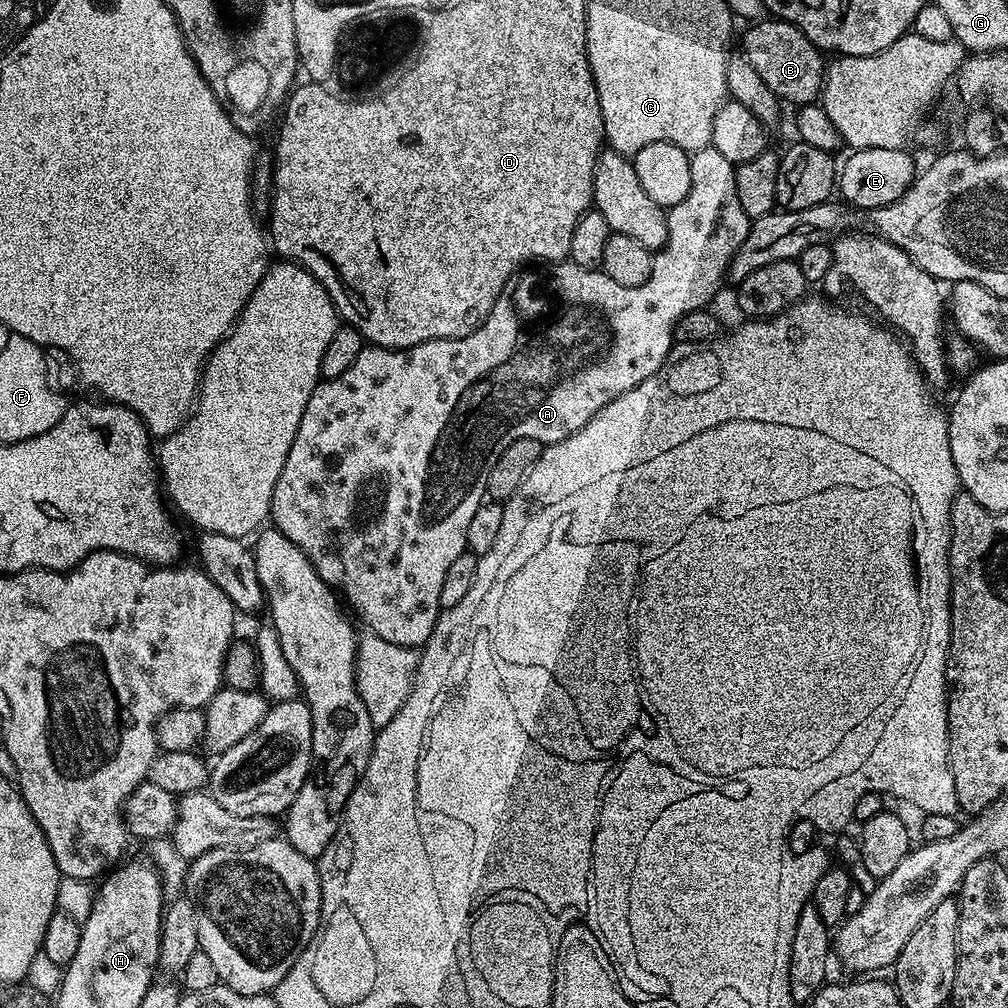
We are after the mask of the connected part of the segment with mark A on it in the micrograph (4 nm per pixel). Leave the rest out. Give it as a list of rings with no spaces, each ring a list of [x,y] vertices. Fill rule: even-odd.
[[[711,146],[691,153],[690,194],[686,194],[686,198],[682,198],[682,202],[678,202],[678,206],[667,209],[666,215],[668,218],[668,237],[666,238],[664,247],[653,255],[650,278],[646,282],[642,282],[642,286],[623,288],[622,286],[618,286],[618,282],[607,279],[603,271],[580,268],[578,265],[571,262],[552,262],[547,266],[528,266],[517,272],[512,279],[506,282],[502,294],[494,302],[494,306],[490,310],[490,314],[484,319],[484,323],[474,329],[469,336],[454,338],[453,340],[431,340],[430,342],[422,342],[413,348],[377,348],[375,346],[365,346],[358,354],[358,358],[354,358],[354,366],[350,366],[350,370],[346,370],[346,374],[342,374],[337,380],[321,379],[320,383],[317,384],[314,394],[310,394],[310,402],[306,402],[306,410],[302,414],[302,422],[298,422],[298,434],[294,434],[294,446],[290,446],[290,454],[286,454],[286,466],[282,466],[282,474],[278,474],[278,482],[274,486],[274,494],[272,495],[270,520],[279,532],[286,534],[286,538],[290,538],[290,542],[294,542],[294,546],[298,546],[298,550],[302,550],[302,554],[308,556],[308,560],[314,566],[314,570],[318,570],[320,577],[322,577],[333,590],[342,594],[347,607],[351,609],[354,616],[354,611],[356,611],[357,617],[355,616],[355,619],[357,621],[360,619],[361,622],[365,624],[363,627],[367,629],[367,631],[374,633],[378,638],[386,638],[386,642],[394,642],[394,646],[402,646],[403,648],[411,648],[413,650],[423,649],[442,611],[440,599],[442,598],[442,582],[446,579],[446,570],[450,570],[450,565],[458,559],[458,554],[462,554],[467,549],[466,529],[470,527],[470,518],[474,518],[474,510],[478,510],[478,506],[485,499],[486,478],[490,474],[494,462],[498,462],[498,454],[502,454],[502,450],[506,450],[506,446],[510,446],[510,442],[518,442],[518,438],[534,438],[539,444],[547,446],[554,442],[562,442],[562,438],[570,438],[570,434],[582,430],[582,426],[586,426],[590,422],[590,418],[594,418],[594,414],[598,414],[598,410],[605,408],[611,400],[617,400],[622,394],[634,390],[639,384],[646,382],[646,378],[650,378],[654,373],[659,372],[661,366],[664,365],[664,359],[666,359],[668,353],[671,352],[674,347],[677,322],[686,314],[690,314],[699,308],[708,308],[709,305],[711,305],[710,302],[715,298],[716,291],[720,288],[720,283],[725,283],[728,275],[728,267],[734,258],[734,254],[738,248],[742,246],[742,242],[746,242],[748,229],[750,227],[750,217],[746,214],[746,210],[742,210],[742,202],[738,202],[736,165],[731,164],[723,154],[718,154],[718,150]]]

